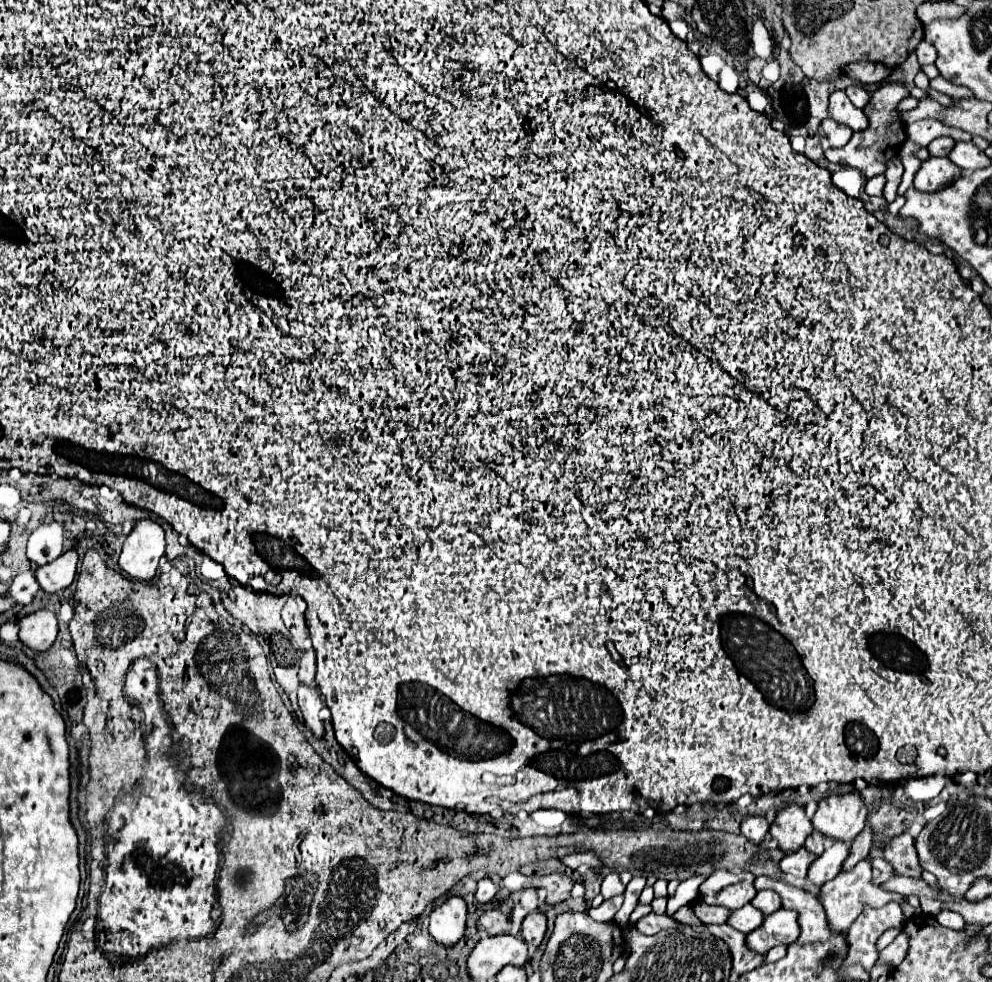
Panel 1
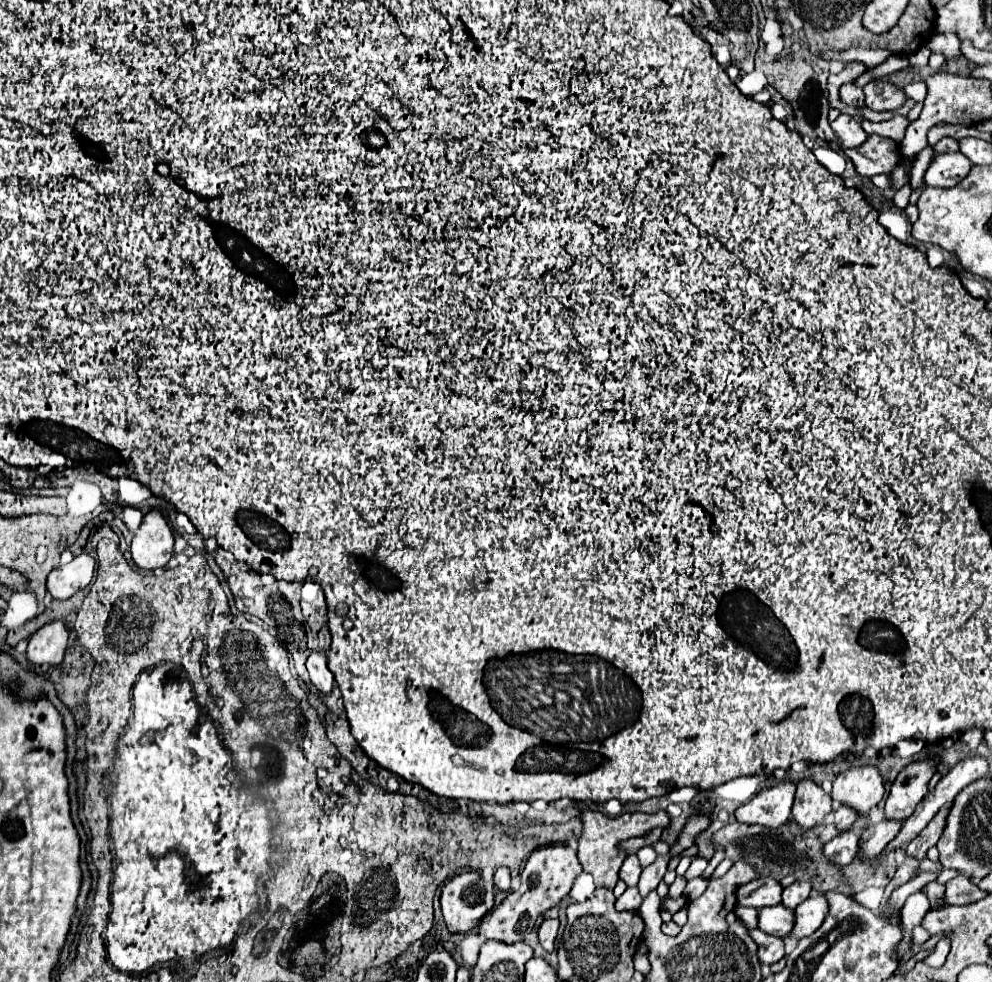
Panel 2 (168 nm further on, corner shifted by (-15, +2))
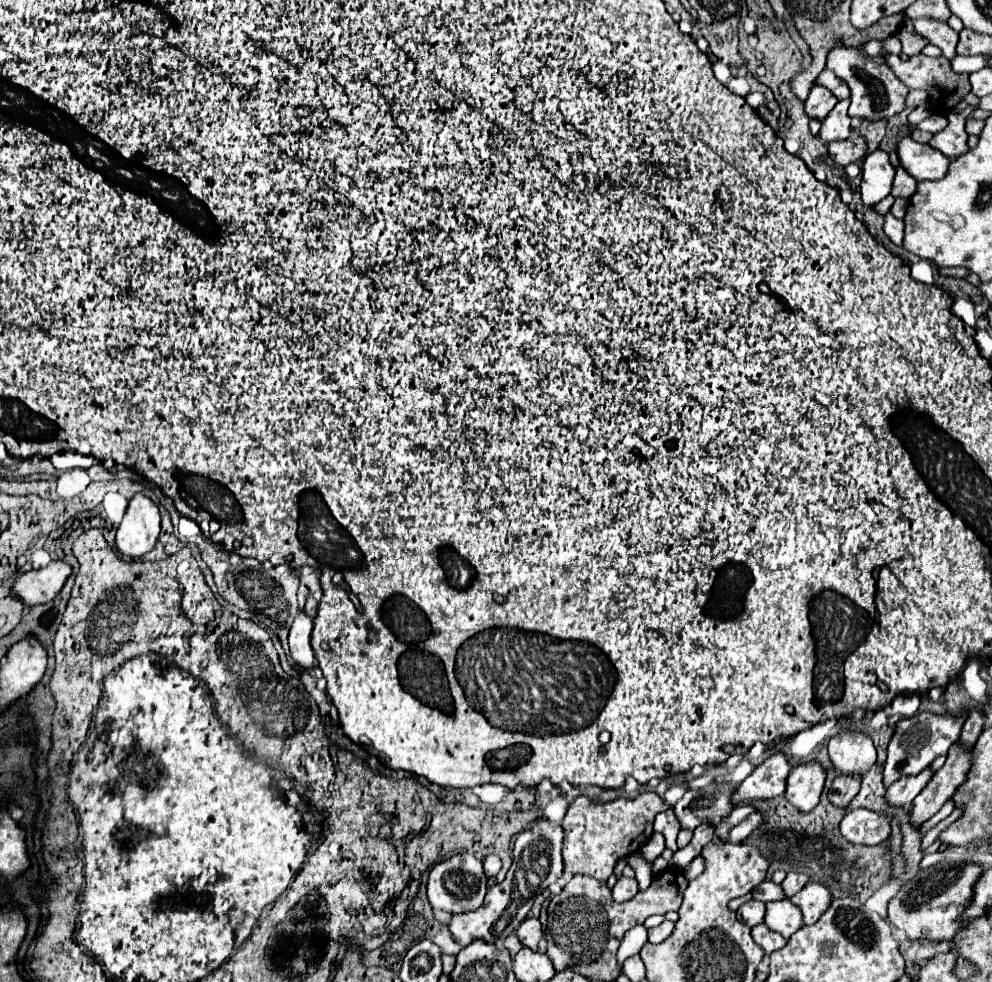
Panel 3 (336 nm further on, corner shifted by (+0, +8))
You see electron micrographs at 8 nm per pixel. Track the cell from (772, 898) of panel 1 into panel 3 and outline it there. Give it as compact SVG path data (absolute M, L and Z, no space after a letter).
M788 873L786 875L786 879L784 879L784 883L782 883L782 889L784 889L784 893L788 895L788 897L792 897L792 895L796 895L806 883L810 881L810 877L808 875L804 875L804 873Z

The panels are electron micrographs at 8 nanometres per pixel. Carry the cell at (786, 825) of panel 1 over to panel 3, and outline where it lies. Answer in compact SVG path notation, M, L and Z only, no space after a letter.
M818 761L800 763L792 769L786 785L786 799L800 811L812 811L824 789L826 769Z

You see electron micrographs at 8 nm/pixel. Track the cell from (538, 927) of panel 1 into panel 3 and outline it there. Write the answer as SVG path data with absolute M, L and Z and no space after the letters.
M526 919L526 921L518 927L516 935L518 935L520 943L522 943L524 947L532 949L532 951L538 949L538 941L544 937L544 933L542 933L542 925L540 925L538 919Z

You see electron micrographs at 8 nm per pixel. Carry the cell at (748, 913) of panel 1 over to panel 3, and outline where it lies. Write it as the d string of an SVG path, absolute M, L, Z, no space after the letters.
M790 899L784 901L772 901L766 903L766 921L772 931L784 935L786 939L796 933L800 927L804 927L804 919L800 913L800 907L792 905Z

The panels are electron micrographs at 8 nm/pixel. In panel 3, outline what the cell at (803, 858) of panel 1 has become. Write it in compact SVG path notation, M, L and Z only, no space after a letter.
M858 807L842 819L840 833L850 843L880 845L890 837L890 821L892 819L882 811L870 811L870 809Z

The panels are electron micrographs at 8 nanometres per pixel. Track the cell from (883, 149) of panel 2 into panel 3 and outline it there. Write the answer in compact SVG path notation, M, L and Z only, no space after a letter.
M850 135L844 141L828 143L828 157L842 167L860 161L860 157L864 157L864 153L866 153L866 141L860 135Z

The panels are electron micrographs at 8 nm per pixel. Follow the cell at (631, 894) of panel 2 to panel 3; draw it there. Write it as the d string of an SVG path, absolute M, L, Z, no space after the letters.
M620 877L618 883L612 889L612 895L618 903L632 899L636 893L638 893L638 881L636 879L626 879L626 877Z

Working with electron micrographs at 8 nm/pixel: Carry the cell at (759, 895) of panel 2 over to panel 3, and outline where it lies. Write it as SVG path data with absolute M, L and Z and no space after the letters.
M764 881L762 885L758 885L758 889L754 889L754 899L758 901L782 901L784 897L784 889L780 889L780 885L772 883L772 881Z

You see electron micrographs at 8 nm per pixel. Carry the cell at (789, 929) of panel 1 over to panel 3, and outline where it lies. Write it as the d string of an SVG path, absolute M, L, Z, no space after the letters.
M808 883L800 893L792 895L790 899L794 905L798 905L802 909L804 923L812 925L820 919L824 909L828 909L828 905L832 903L832 891L826 885Z

